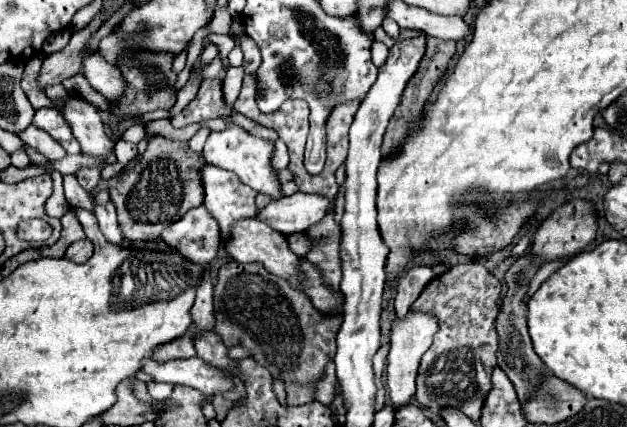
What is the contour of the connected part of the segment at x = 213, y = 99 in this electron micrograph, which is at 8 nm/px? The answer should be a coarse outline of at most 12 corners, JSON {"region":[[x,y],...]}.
{"region":[[220,80],[202,82],[196,98],[172,118],[174,128],[224,116]]}

